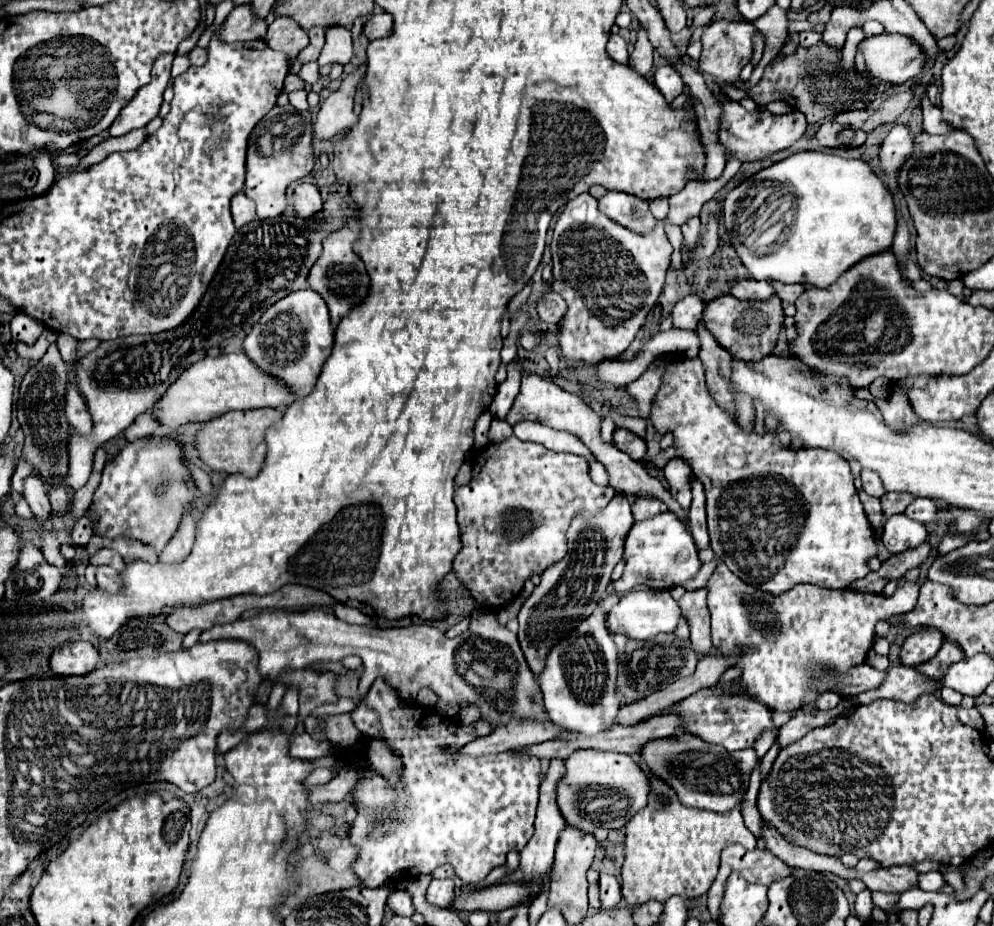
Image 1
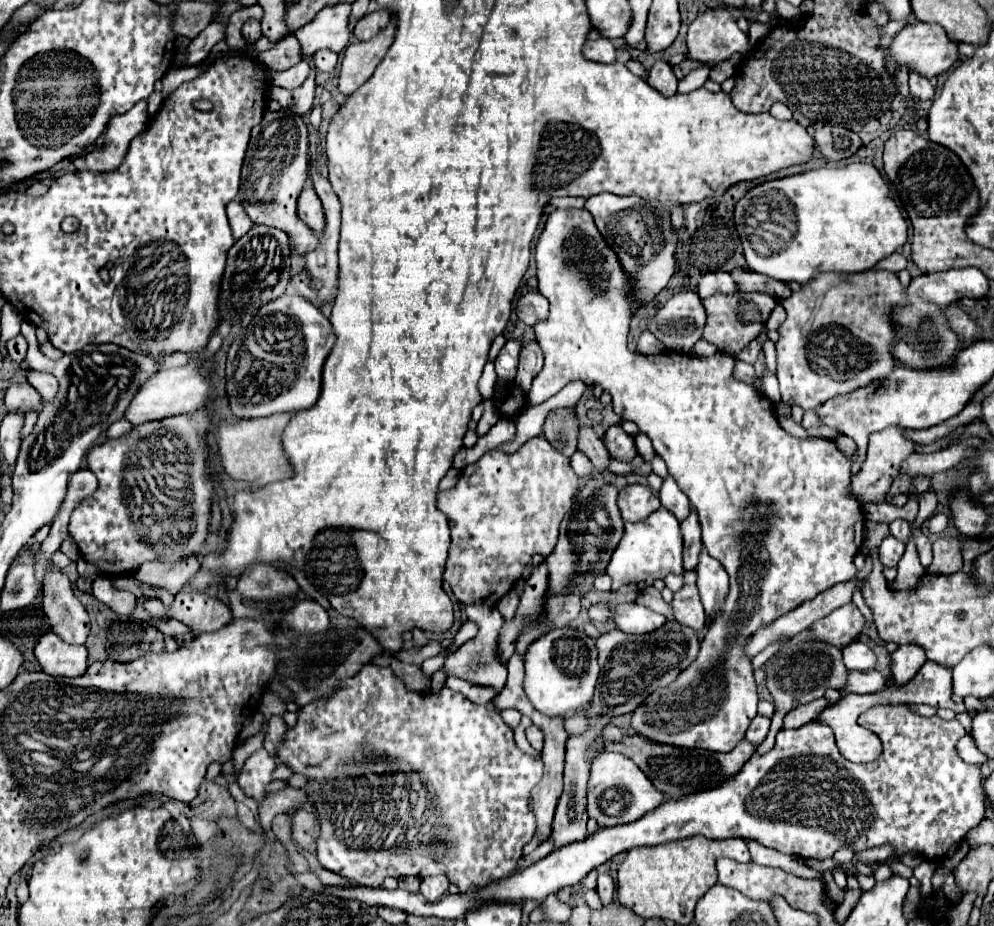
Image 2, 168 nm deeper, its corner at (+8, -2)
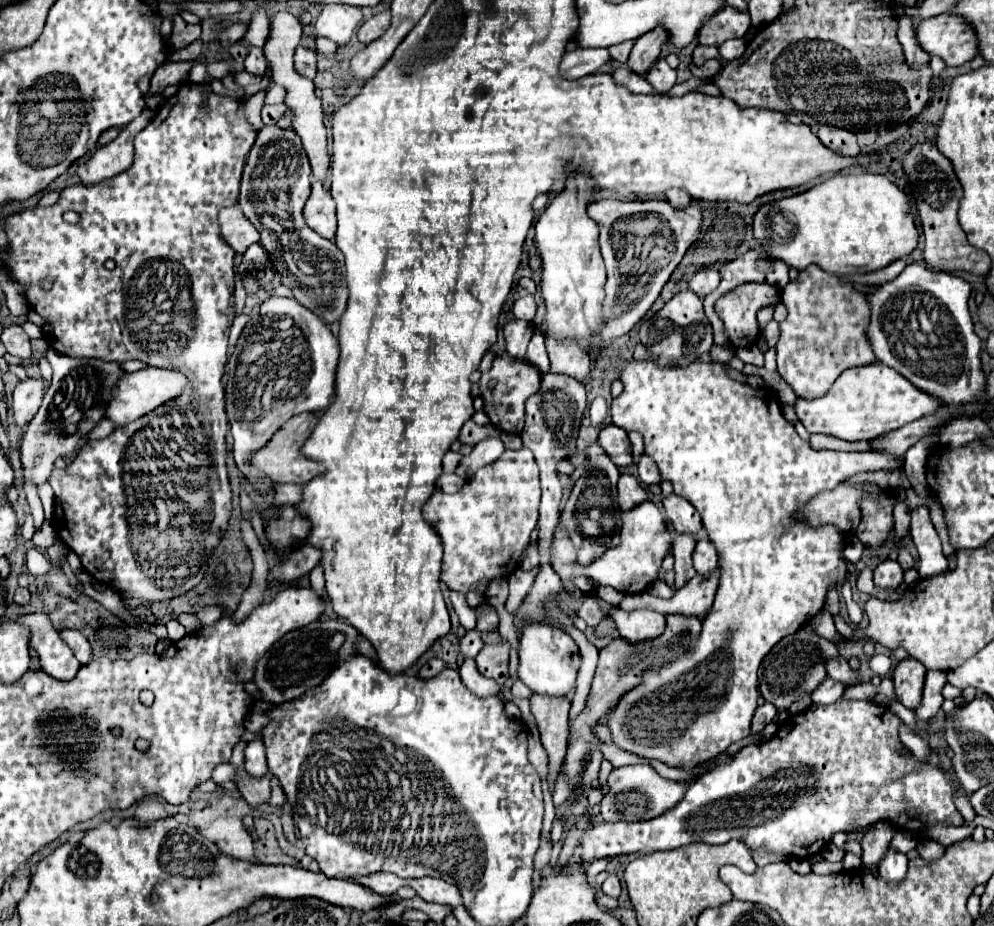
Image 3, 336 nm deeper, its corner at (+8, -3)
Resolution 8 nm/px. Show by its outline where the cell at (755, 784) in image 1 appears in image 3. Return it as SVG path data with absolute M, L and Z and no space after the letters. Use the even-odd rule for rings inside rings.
M802 628L796 634L782 638L760 664L758 670L760 694L764 696L764 700L772 702L778 712L788 710L792 702L800 700L804 694L812 694L828 678L826 660L836 656L838 656L836 644L816 636L810 628Z

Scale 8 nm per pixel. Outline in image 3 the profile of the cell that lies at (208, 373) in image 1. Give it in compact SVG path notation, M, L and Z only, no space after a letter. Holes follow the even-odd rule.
M144 368L132 374L124 374L124 378L120 380L120 386L116 386L116 394L112 394L112 402L108 406L108 418L116 424L116 426L124 426L128 422L134 422L136 418L146 416L148 412L156 410L158 406L176 400L178 396L182 396L182 392L188 388L188 378L178 372L178 370L166 370L166 368Z

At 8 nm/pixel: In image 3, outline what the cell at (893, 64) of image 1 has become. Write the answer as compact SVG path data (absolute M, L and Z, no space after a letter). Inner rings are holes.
M938 14L922 20L916 28L916 40L930 56L940 56L946 66L960 66L974 58L976 34L952 14Z

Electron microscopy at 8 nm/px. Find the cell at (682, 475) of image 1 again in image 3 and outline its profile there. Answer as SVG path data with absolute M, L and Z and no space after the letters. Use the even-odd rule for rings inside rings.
M670 494L662 500L668 522L674 526L676 532L690 532L690 534L698 534L702 530L702 522L700 522L700 514L696 512L696 508L692 504L686 502L686 498L678 496L678 494Z

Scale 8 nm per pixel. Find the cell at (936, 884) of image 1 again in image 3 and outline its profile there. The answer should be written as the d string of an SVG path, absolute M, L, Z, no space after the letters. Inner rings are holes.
M878 822L876 826L872 826L862 838L862 862L864 864L882 862L888 852L892 836L894 836L894 826L886 822Z

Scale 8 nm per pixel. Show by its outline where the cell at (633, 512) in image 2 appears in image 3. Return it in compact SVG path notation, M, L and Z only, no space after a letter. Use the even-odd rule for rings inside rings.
M622 474L618 480L618 504L622 512L636 508L640 502L648 500L648 492L630 474Z

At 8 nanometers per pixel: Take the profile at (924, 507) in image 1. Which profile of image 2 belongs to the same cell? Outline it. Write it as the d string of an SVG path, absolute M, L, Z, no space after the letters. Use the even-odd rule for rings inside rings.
M896 519L894 523L890 523L890 535L896 537L898 541L906 543L910 537L910 523L904 519Z

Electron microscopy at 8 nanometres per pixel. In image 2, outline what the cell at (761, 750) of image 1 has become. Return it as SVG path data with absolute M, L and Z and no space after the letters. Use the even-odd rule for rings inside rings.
M758 715L758 717L750 723L750 729L748 729L748 733L746 733L746 739L748 739L750 743L756 743L756 745L758 745L758 743L762 743L762 741L766 739L768 729L770 729L770 719Z

